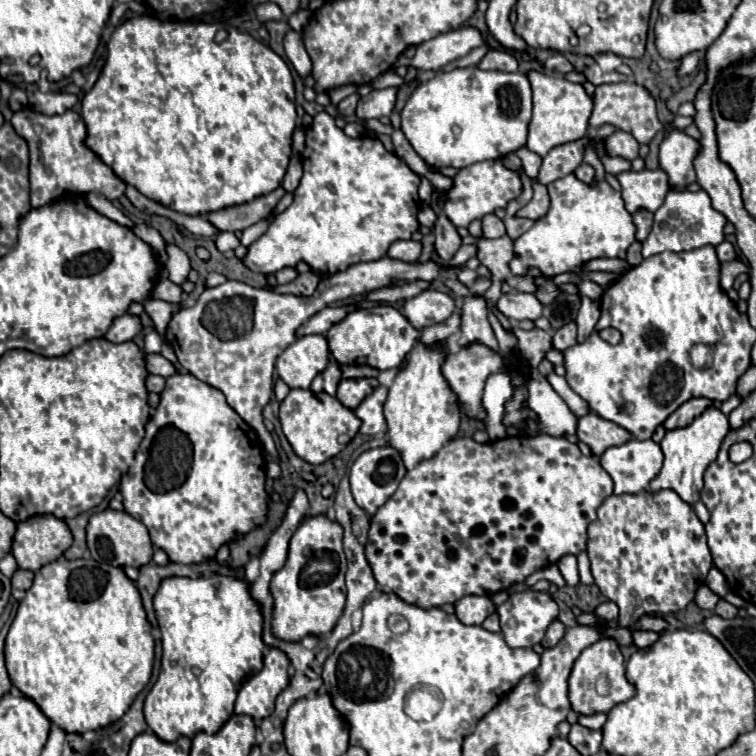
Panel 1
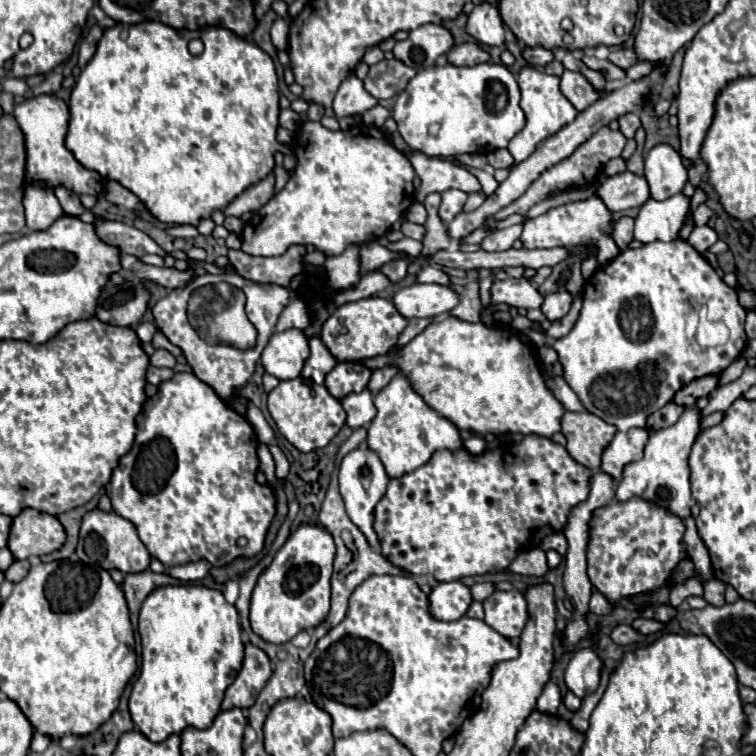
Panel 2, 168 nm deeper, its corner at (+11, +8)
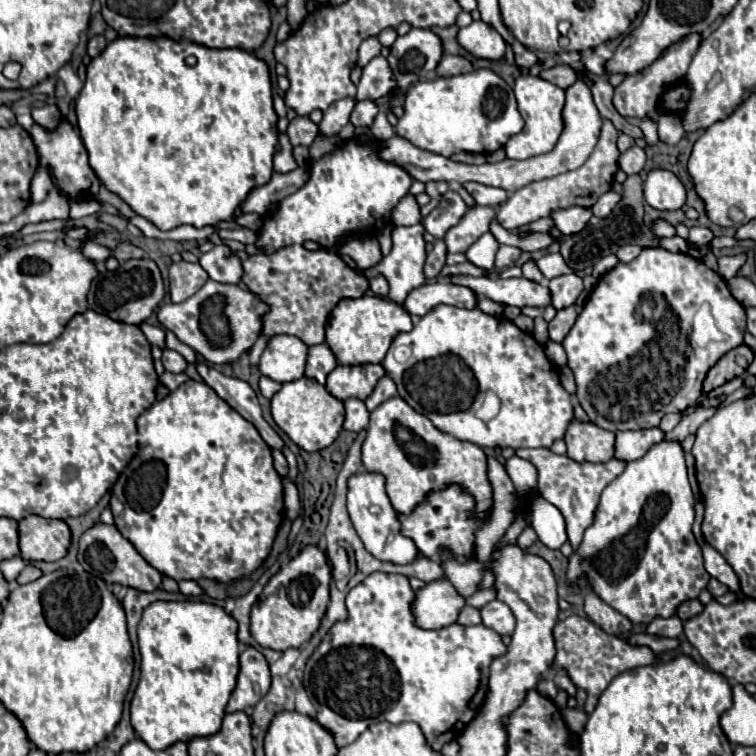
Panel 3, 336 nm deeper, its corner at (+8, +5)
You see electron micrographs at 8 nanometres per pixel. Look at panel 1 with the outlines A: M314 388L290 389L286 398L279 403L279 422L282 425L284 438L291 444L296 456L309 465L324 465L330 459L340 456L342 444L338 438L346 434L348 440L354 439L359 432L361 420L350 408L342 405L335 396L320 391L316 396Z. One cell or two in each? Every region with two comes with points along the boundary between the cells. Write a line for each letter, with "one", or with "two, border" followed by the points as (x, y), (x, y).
A: one

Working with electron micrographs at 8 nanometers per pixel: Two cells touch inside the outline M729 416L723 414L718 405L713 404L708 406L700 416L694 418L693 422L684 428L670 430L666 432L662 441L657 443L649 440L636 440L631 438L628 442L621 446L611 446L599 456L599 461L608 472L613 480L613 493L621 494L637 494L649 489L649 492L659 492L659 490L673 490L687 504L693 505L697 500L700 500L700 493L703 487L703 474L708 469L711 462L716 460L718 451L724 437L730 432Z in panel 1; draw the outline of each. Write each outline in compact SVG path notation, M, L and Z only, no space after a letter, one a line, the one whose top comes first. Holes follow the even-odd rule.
M713 404L708 406L700 416L694 418L689 426L667 431L659 442L663 452L663 466L650 482L649 492L673 490L687 504L693 505L697 500L699 501L704 471L708 469L711 462L716 460L724 437L730 430L729 416L723 414L718 405Z
M633 437L621 446L607 448L598 459L612 478L616 495L644 492L663 466L659 443Z

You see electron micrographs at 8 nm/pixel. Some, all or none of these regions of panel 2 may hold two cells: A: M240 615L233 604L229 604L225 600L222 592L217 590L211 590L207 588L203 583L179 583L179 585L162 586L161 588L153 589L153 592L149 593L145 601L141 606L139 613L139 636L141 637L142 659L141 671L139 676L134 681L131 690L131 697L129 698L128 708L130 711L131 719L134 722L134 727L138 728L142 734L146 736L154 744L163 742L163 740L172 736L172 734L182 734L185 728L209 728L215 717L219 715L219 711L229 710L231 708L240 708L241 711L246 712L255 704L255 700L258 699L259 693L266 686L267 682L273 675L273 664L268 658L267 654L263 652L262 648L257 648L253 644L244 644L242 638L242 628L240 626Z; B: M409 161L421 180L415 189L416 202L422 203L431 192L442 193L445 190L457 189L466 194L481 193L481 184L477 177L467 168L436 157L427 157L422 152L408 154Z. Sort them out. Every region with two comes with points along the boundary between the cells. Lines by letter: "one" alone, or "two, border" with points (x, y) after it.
A: two, border (244, 644), (240, 670), (224, 692), (220, 703), (221, 710)
B: one

